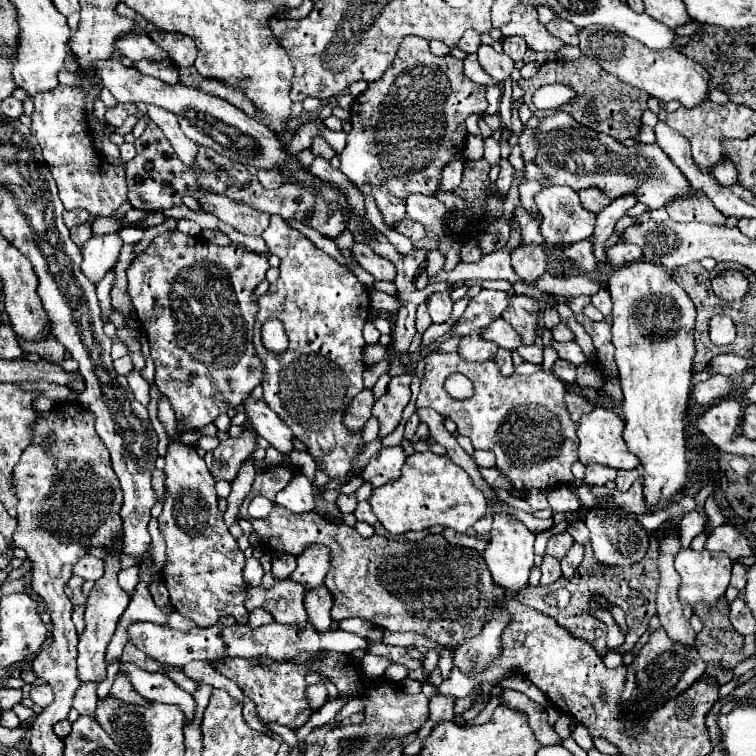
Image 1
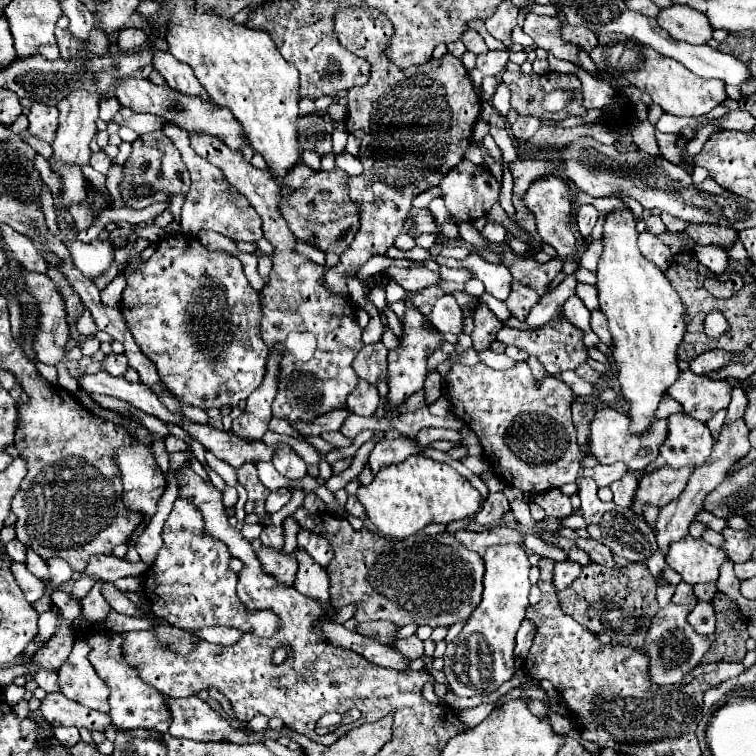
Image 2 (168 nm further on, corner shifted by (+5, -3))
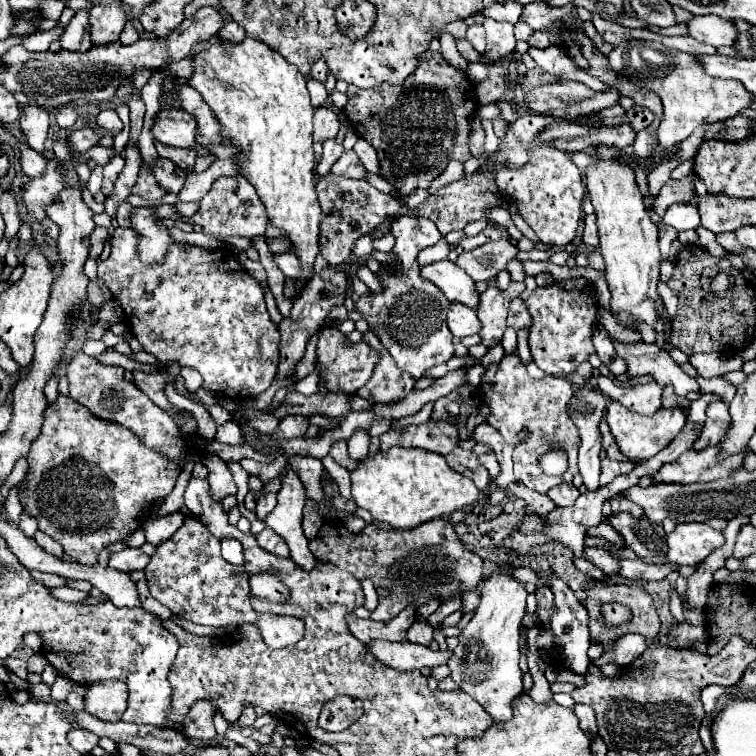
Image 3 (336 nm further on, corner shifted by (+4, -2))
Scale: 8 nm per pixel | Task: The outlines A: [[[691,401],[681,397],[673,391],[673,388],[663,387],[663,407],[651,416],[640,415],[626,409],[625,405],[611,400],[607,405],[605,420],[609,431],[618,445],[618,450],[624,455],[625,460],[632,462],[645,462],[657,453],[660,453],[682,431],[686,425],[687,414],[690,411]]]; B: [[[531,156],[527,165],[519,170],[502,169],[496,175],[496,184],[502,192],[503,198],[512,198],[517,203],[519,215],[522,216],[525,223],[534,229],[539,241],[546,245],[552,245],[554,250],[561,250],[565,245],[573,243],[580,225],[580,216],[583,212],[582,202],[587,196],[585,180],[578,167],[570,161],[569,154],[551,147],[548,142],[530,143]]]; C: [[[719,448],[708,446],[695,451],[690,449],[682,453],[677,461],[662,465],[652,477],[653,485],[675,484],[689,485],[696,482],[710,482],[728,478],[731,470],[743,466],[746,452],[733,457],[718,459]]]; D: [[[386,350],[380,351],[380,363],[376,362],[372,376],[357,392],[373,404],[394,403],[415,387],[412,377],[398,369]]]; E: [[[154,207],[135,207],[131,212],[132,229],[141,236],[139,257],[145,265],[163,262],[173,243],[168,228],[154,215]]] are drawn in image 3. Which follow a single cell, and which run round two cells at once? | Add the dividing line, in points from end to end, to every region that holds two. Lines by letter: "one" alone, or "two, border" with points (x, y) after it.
A: two, border (663, 407), (678, 406), (686, 414)
B: one
C: one
D: one
E: one

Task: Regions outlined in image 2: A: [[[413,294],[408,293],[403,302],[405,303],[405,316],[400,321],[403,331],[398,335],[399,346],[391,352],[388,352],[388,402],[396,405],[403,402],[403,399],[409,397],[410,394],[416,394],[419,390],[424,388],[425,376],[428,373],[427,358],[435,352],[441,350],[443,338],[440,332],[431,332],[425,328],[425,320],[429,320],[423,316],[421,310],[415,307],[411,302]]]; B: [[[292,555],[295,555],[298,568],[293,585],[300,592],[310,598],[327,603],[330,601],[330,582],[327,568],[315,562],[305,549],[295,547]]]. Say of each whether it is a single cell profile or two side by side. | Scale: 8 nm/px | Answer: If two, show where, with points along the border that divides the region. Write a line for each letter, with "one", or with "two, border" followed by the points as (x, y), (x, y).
A: one
B: one

